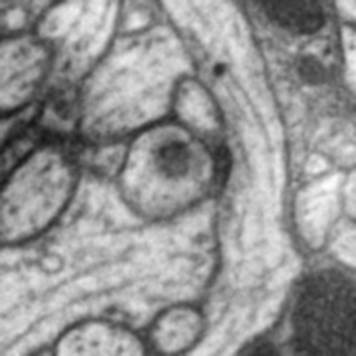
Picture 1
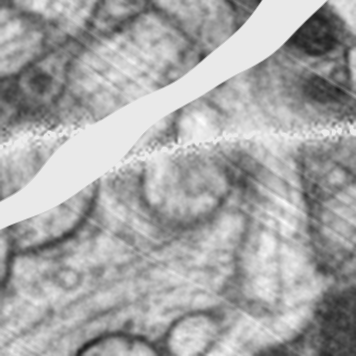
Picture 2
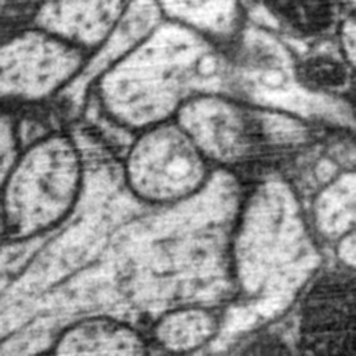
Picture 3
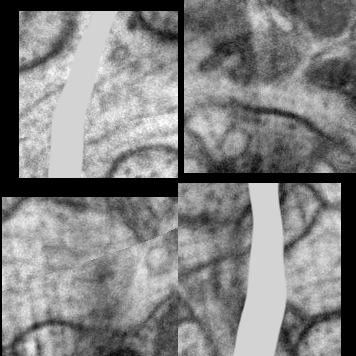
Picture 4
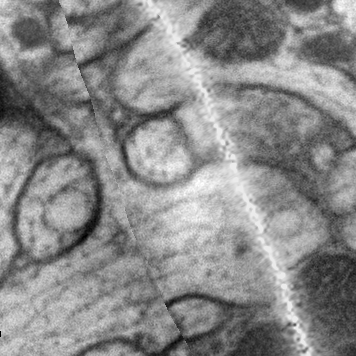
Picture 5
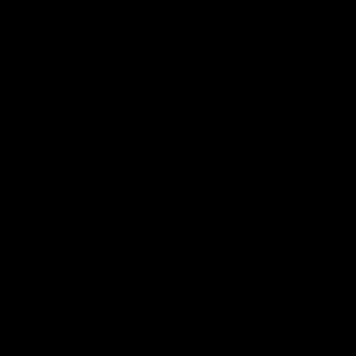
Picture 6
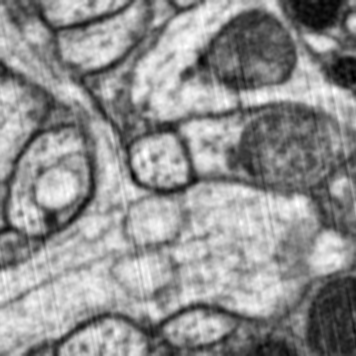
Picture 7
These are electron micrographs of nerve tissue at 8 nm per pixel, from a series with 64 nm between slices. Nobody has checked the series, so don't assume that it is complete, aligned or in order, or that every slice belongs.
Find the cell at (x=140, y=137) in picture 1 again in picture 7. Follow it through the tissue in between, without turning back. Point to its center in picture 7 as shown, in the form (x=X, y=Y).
(x=158, y=161)

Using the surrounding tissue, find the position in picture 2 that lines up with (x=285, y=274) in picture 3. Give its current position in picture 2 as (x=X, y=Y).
(x=304, y=292)

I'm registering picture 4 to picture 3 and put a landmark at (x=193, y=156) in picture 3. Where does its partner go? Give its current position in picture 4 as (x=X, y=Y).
(x=204, y=158)

